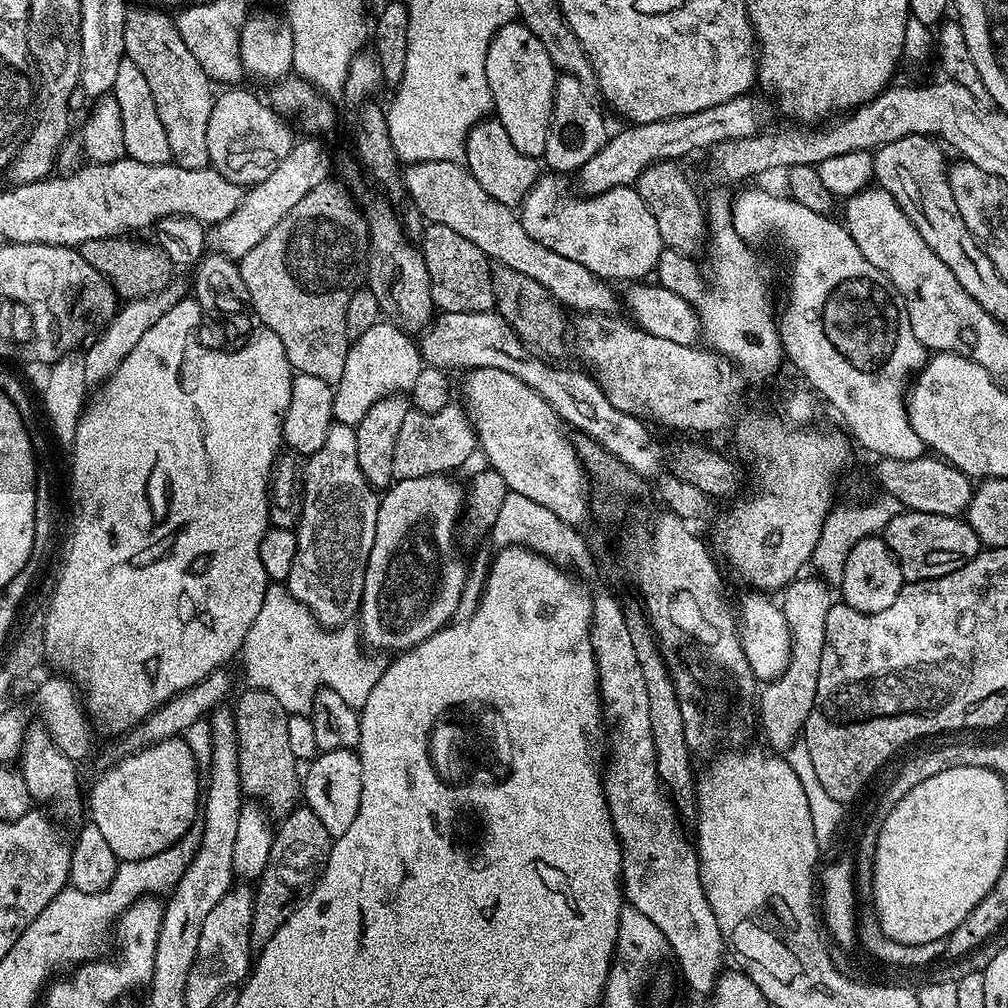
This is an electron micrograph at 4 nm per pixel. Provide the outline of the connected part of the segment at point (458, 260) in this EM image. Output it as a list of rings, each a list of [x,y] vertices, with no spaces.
[[[431,222],[425,223],[423,226],[425,227],[424,233],[421,234],[420,240],[418,239],[418,247],[424,253],[424,261],[430,274],[432,300],[435,307],[441,313],[493,311],[496,299],[494,298],[494,282],[492,281],[492,264],[488,255],[482,250],[478,250],[478,246],[474,246],[474,242],[462,238],[462,234],[458,234],[458,230],[450,230],[450,226]]]

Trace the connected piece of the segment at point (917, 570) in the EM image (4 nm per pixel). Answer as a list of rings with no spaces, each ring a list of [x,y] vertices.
[[[903,510],[885,526],[882,539],[887,542],[902,570],[905,581],[937,580],[939,576],[950,574],[966,562],[970,562],[982,551],[978,534],[968,525],[967,519],[959,516],[926,514]]]

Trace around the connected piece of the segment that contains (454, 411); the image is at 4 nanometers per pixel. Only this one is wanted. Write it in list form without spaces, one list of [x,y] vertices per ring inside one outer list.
[[[449,404],[435,413],[421,412],[412,408],[406,414],[398,432],[392,473],[397,479],[402,480],[445,475],[458,470],[477,446],[478,441],[471,417],[461,405]]]

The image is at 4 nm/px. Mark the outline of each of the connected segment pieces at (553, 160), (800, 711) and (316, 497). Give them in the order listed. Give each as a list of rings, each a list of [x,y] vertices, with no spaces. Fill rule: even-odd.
[[[567,74],[557,75],[554,106],[550,134],[546,134],[546,150],[542,157],[543,163],[549,164],[556,174],[575,174],[579,172],[598,150],[608,141],[610,129],[604,125],[604,116],[596,109],[592,96],[587,92],[585,81]],[[569,172],[569,173],[568,173]]]
[[[804,574],[792,581],[787,588],[783,589],[782,611],[784,621],[790,634],[790,662],[781,676],[774,676],[759,689],[758,692],[758,724],[764,731],[767,747],[777,753],[787,753],[793,744],[797,743],[798,737],[804,731],[806,718],[810,718],[810,710],[814,706],[814,694],[818,690],[818,670],[822,664],[822,646],[824,645],[826,630],[826,614],[830,612],[834,603],[833,589],[816,574]]]
[[[333,423],[332,428],[326,434],[326,442],[322,442],[322,450],[318,450],[312,456],[307,457],[302,468],[302,491],[304,501],[300,511],[300,522],[294,531],[298,542],[298,554],[294,554],[294,566],[290,566],[290,574],[286,581],[286,587],[314,614],[314,618],[325,628],[339,628],[347,625],[348,620],[360,611],[360,603],[364,597],[364,583],[366,582],[366,566],[370,562],[370,550],[374,550],[374,534],[378,530],[378,510],[380,509],[381,493],[368,483],[368,479],[362,474],[362,466],[358,466],[358,446],[356,445],[356,429],[350,424]]]

